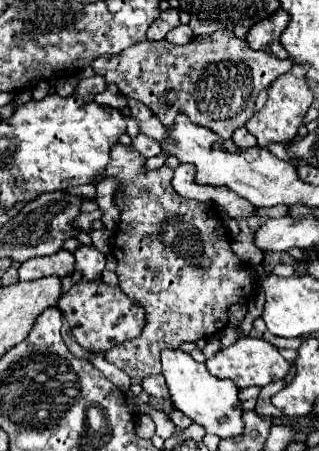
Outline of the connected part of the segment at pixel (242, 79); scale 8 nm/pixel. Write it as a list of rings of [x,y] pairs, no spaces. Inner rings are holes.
[[[218,30],[216,34],[206,34],[206,36],[194,36],[188,44],[176,46],[170,44],[168,40],[158,40],[158,42],[138,42],[132,48],[124,50],[122,54],[112,54],[104,58],[96,58],[92,62],[92,68],[96,74],[104,76],[108,84],[116,84],[120,92],[126,96],[144,102],[158,118],[160,118],[160,94],[166,94],[168,100],[172,100],[172,110],[184,110],[184,114],[190,116],[192,122],[210,128],[222,138],[230,138],[236,128],[242,128],[254,114],[254,102],[260,94],[260,90],[268,88],[278,76],[286,74],[292,68],[292,60],[280,60],[272,58],[268,52],[256,52],[248,46],[246,40],[240,40],[234,36],[232,30]]]

